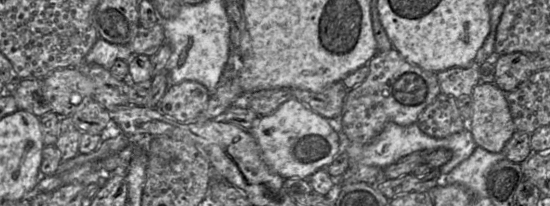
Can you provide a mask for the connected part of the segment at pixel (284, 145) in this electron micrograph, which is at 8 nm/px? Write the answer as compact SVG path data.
M292 98L270 115L258 116L249 131L256 140L267 165L284 179L309 179L317 170L327 167L342 151L342 141L327 118Z

